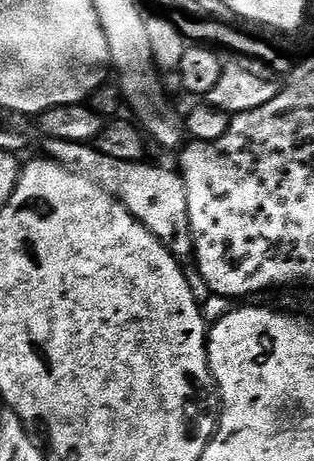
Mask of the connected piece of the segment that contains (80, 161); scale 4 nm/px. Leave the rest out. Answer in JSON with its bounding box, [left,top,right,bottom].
[48,139,189,244]

